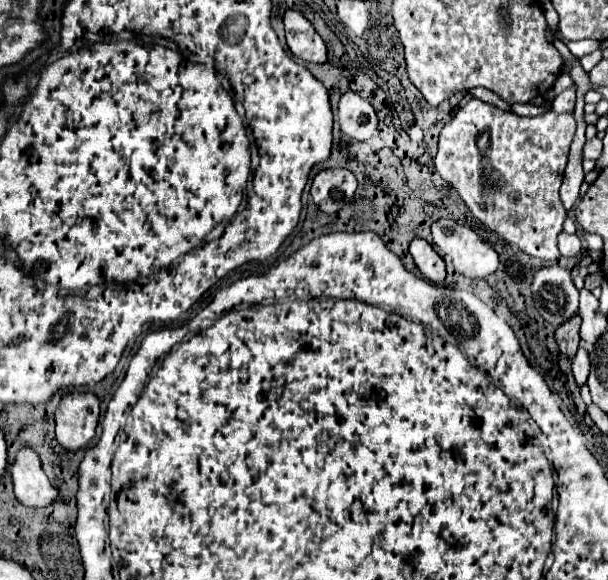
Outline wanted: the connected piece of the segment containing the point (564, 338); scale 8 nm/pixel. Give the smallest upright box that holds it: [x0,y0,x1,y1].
[555,316,581,358]

